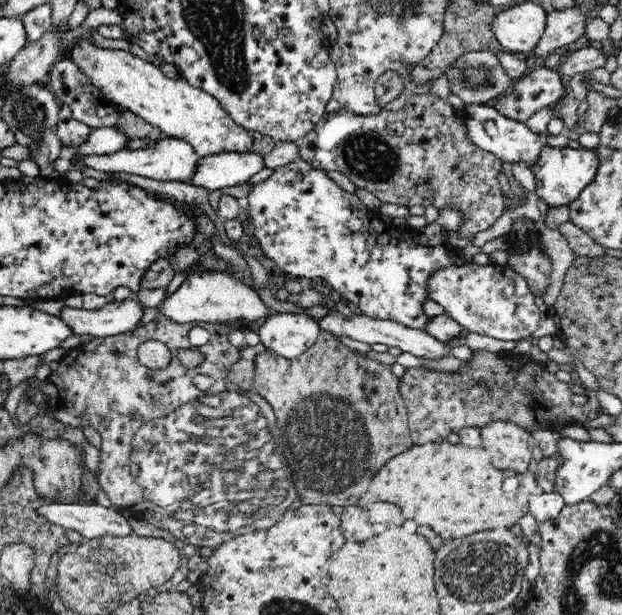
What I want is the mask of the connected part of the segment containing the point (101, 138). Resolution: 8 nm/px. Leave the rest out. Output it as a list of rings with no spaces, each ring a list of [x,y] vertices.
[[[99,127],[92,129],[88,139],[79,145],[76,154],[111,154],[119,152],[127,144],[125,134],[119,133],[114,127]]]

